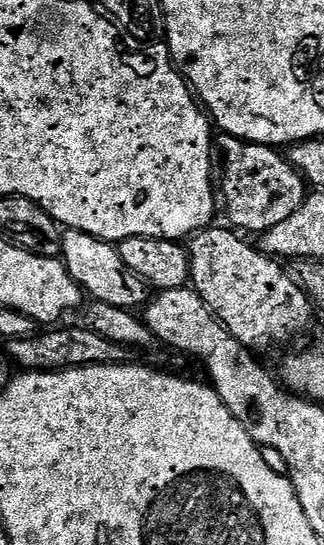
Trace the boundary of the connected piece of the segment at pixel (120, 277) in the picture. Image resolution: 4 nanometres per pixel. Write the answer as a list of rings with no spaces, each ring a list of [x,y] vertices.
[[[70,229],[62,237],[62,260],[70,275],[87,296],[89,293],[92,301],[110,303],[110,307],[136,311],[149,300],[149,286],[145,285],[138,275],[134,275],[134,271],[130,271],[126,263],[122,263],[122,255],[115,244],[100,241],[89,233]]]

